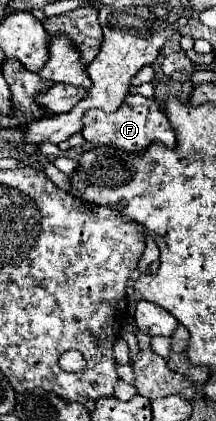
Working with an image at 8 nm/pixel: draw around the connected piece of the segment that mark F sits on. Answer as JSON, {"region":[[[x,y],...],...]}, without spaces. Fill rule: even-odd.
{"region":[[[130,93],[124,99],[124,103],[120,105],[120,109],[114,113],[104,113],[104,111],[96,111],[96,109],[88,111],[88,115],[84,117],[82,137],[94,147],[108,145],[118,151],[126,151],[130,155],[144,153],[154,141],[164,143],[168,149],[176,147],[176,133],[166,117],[164,107],[156,99],[142,97],[140,93]]]}

